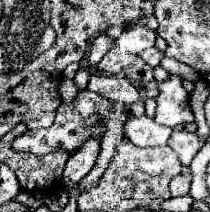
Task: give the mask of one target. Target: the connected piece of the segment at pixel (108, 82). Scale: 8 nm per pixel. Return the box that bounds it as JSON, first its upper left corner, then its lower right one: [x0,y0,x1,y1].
[89,75,141,105]

